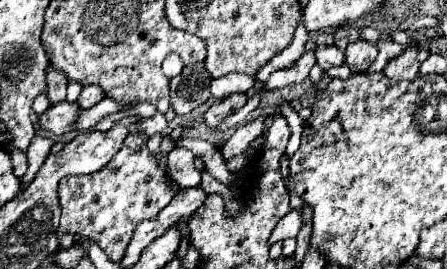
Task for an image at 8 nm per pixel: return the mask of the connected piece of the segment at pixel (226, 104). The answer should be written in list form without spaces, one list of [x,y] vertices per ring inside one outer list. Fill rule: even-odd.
[[[234,93],[234,95],[230,95],[230,97],[226,97],[226,99],[216,101],[216,103],[206,111],[204,123],[206,123],[208,127],[218,127],[228,115],[236,113],[238,109],[242,109],[242,107],[246,105],[246,101],[248,101],[248,97],[246,97],[244,93]]]

